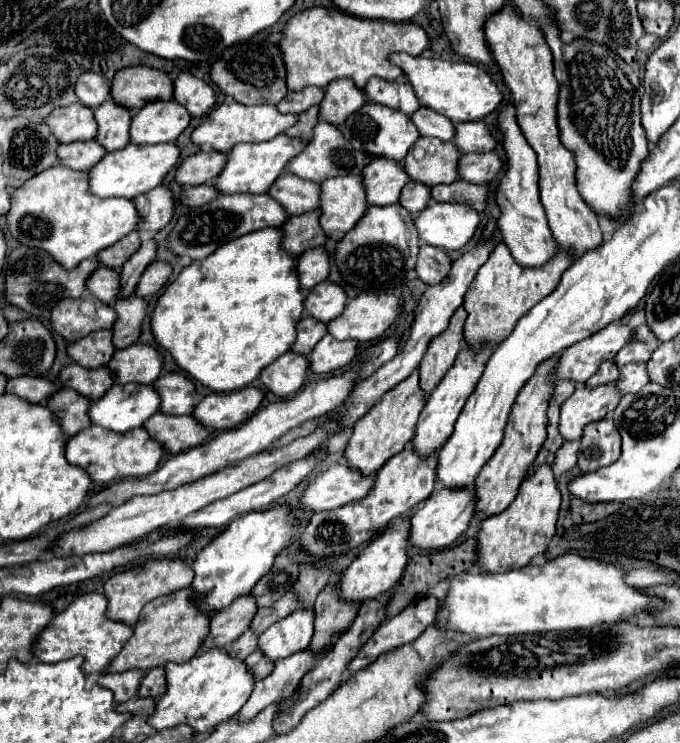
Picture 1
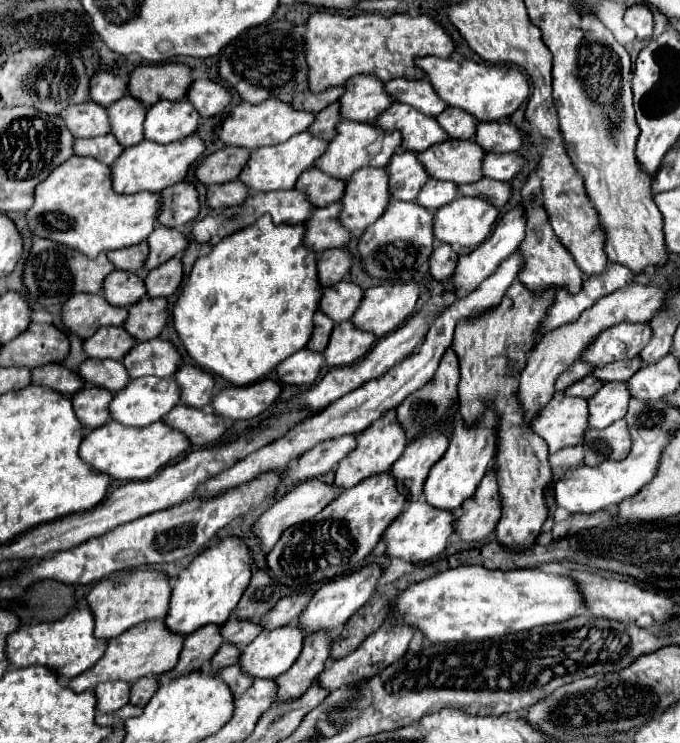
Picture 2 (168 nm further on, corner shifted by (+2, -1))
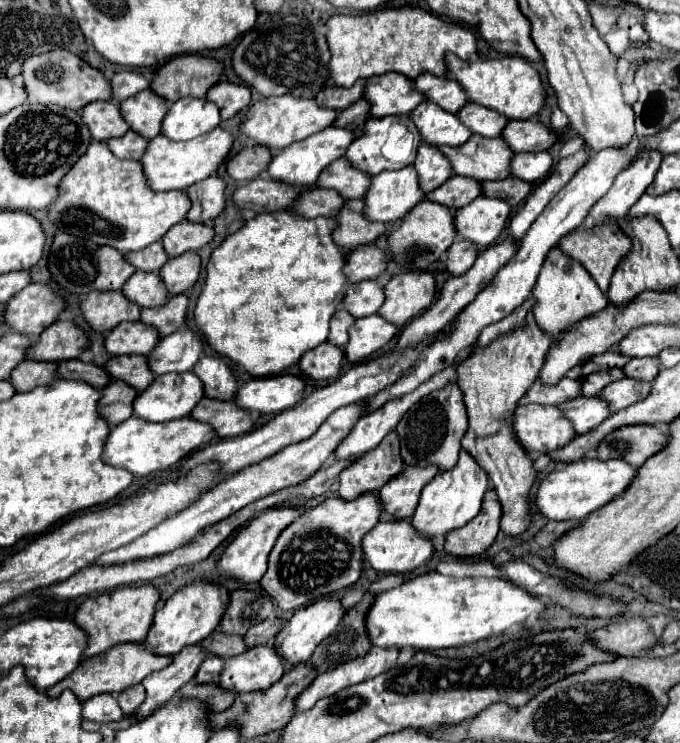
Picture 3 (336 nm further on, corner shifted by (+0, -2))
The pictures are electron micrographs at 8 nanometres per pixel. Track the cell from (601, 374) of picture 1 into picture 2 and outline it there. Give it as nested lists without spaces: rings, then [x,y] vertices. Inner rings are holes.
[[[588,375],[588,377],[576,381],[574,385],[570,385],[570,389],[564,389],[564,395],[588,399],[588,397],[592,397],[600,387],[602,387],[602,381],[598,381],[594,375]]]

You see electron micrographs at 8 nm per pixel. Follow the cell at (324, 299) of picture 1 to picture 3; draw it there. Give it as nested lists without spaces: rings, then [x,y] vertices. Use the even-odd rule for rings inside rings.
[[[364,280],[358,284],[346,286],[342,308],[348,310],[350,316],[354,318],[364,318],[364,316],[376,314],[382,302],[384,302],[382,286],[376,280]]]

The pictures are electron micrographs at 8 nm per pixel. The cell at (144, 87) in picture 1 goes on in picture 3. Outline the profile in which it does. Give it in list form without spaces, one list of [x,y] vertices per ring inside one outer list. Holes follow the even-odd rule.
[[[194,54],[176,56],[156,70],[150,90],[166,100],[184,96],[204,98],[206,90],[218,82],[222,64],[212,58],[198,58]]]

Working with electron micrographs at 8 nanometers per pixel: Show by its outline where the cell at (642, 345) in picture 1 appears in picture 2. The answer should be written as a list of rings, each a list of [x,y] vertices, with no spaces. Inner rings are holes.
[[[634,357],[634,359],[614,361],[614,363],[610,363],[610,365],[596,367],[596,369],[592,371],[592,375],[598,377],[598,381],[604,381],[604,383],[612,383],[612,381],[628,381],[640,367],[642,367],[640,357]]]

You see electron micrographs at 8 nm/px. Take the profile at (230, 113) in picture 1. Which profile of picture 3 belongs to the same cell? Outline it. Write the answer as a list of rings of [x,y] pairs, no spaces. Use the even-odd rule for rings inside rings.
[[[280,96],[280,98],[262,98],[250,106],[246,122],[240,126],[240,132],[254,140],[260,146],[266,146],[270,150],[286,148],[292,142],[304,140],[310,134],[316,134],[324,128],[328,128],[336,120],[336,110],[320,108],[314,100],[304,98],[292,98],[292,96]]]

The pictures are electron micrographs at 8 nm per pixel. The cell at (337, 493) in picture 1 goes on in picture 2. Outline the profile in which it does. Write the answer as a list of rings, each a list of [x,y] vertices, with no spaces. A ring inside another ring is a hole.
[[[310,479],[310,481],[304,481],[304,483],[298,483],[294,489],[290,489],[282,499],[278,499],[274,505],[270,505],[254,523],[252,523],[252,533],[258,537],[260,541],[260,549],[264,555],[268,555],[268,551],[276,545],[276,541],[280,539],[280,535],[284,533],[284,529],[300,523],[300,521],[306,521],[306,519],[312,519],[316,513],[320,513],[332,499],[336,499],[338,491],[318,479]]]

